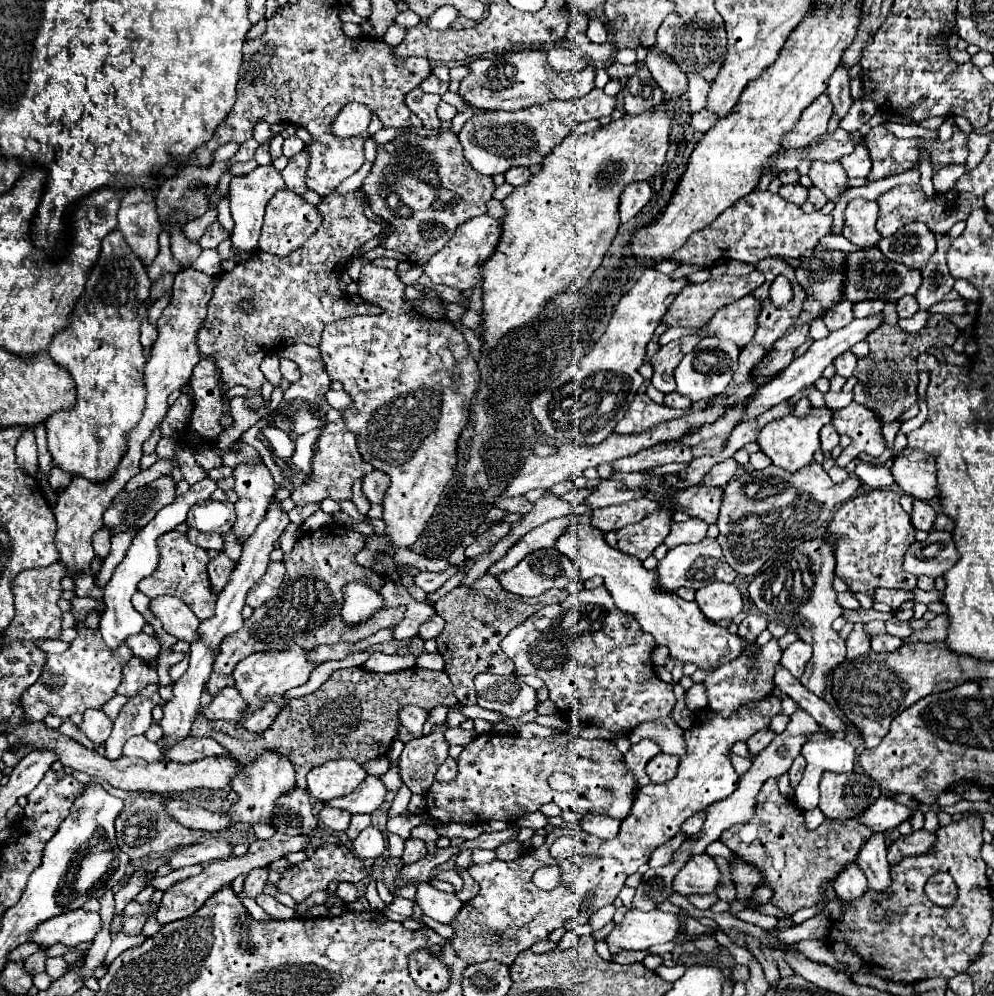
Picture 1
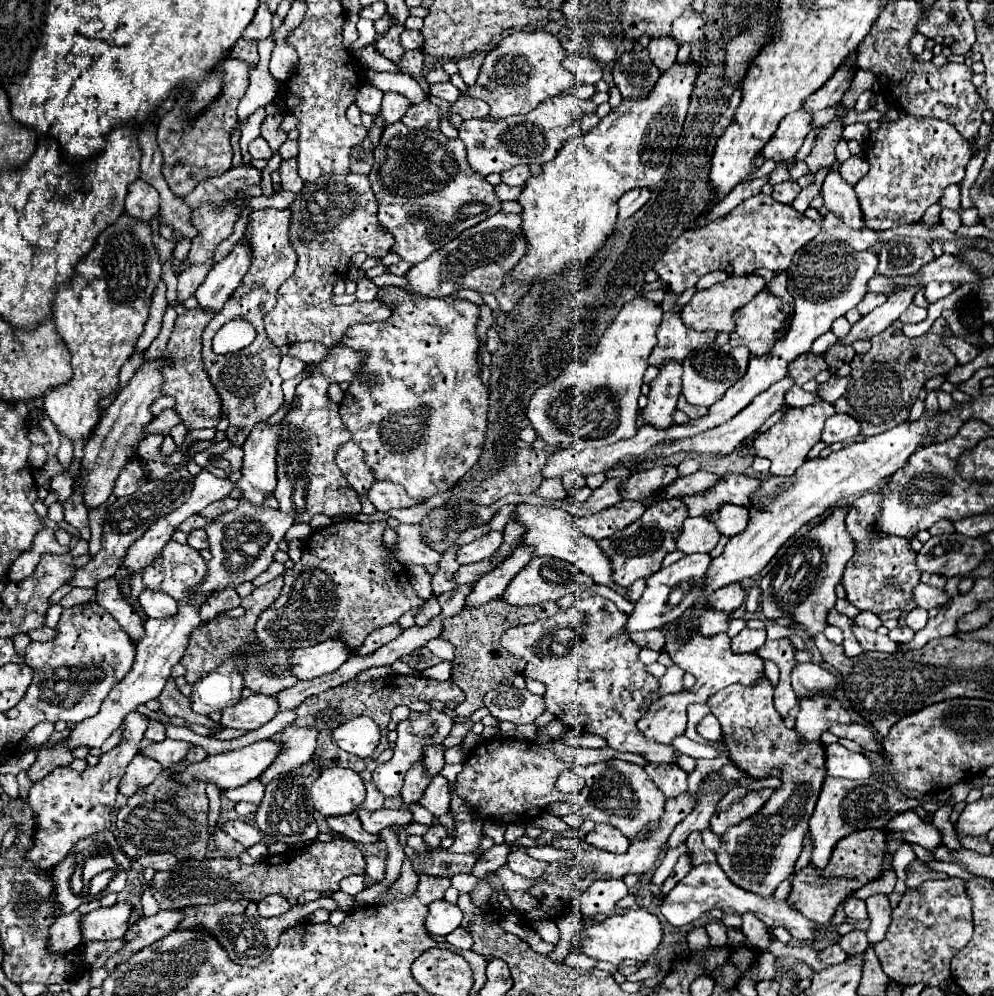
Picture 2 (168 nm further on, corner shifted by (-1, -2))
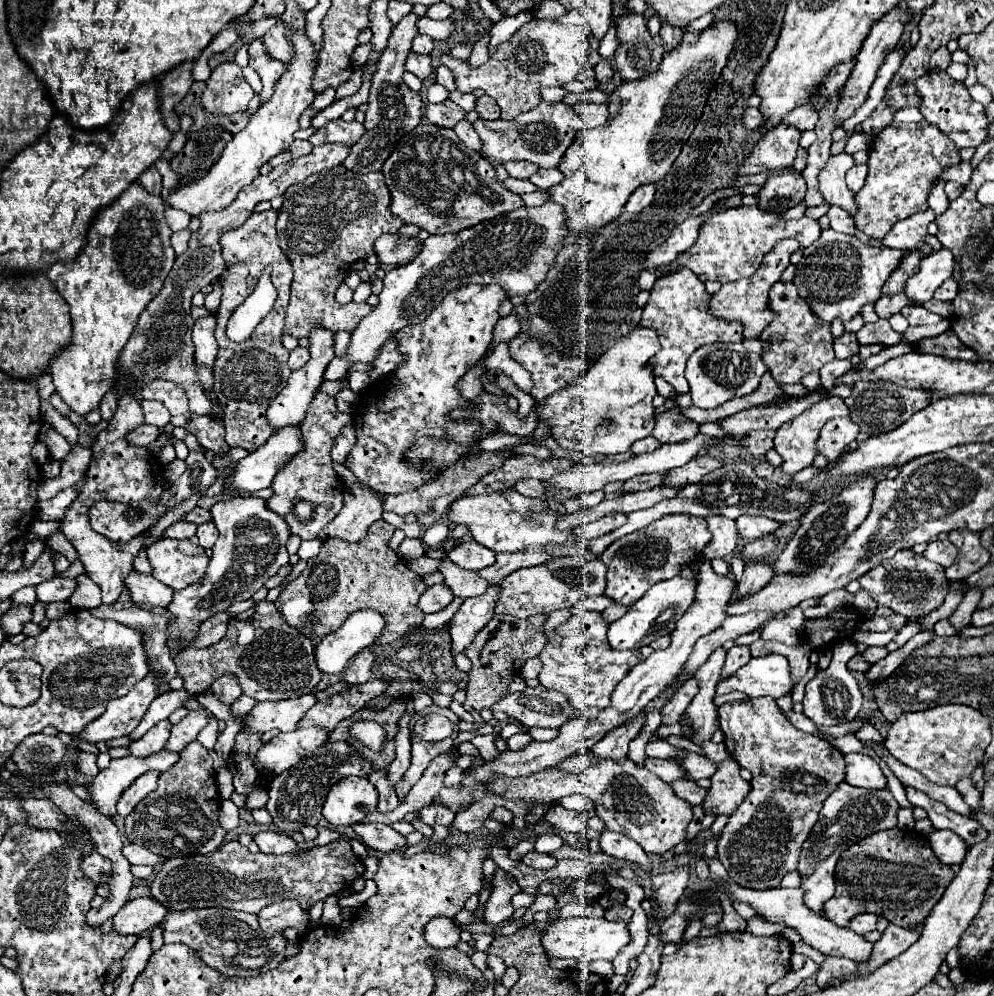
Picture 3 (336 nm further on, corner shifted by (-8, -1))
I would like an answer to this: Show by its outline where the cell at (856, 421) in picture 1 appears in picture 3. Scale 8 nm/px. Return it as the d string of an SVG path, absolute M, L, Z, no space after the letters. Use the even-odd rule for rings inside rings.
M839 417L839 419L829 419L819 435L817 441L817 449L821 455L825 455L829 461L835 461L843 449L855 441L855 437L859 435L859 427L855 423L851 423L849 417Z

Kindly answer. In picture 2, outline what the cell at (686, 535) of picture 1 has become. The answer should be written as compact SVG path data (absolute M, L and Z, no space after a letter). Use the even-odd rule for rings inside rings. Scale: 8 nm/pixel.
M698 516L698 518L686 518L684 530L676 540L676 544L678 550L682 550L684 554L694 554L694 552L708 554L718 544L718 540L720 540L720 532L714 526L714 522L708 520L706 516Z

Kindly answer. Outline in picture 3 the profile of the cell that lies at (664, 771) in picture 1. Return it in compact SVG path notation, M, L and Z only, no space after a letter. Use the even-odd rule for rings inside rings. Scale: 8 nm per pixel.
M677 779L675 783L671 783L671 789L675 791L675 795L679 795L681 799L685 799L691 805L701 805L703 799L705 799L705 795L707 795L707 791L701 789L691 779Z

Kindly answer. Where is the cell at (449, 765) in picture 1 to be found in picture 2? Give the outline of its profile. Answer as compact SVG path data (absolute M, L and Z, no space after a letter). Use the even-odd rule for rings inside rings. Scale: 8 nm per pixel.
M438 774L428 784L428 788L426 788L424 796L418 800L418 804L422 804L426 810L430 810L436 818L442 816L442 814L446 814L450 810L450 788L448 788L448 780Z

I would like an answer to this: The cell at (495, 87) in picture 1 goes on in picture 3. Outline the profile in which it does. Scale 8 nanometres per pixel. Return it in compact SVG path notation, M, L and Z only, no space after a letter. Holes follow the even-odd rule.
M573 9L561 17L561 21L529 21L517 29L509 41L499 45L495 55L477 69L469 69L465 61L455 61L447 53L443 53L441 63L455 73L459 91L469 93L473 89L483 89L501 107L501 119L509 121L541 103L541 87L561 87L575 79L581 69L575 57L581 55L579 51L585 43L587 37L583 35L583 17L577 9Z

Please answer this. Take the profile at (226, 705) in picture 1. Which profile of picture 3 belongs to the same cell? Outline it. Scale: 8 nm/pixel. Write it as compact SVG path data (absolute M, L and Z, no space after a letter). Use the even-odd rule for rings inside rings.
M307 693L295 699L263 701L245 715L247 733L265 733L269 729L295 731L297 721L315 705L315 695Z

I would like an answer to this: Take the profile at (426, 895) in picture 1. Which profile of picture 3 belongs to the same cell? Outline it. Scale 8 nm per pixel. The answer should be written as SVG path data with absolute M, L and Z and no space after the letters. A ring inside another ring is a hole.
M435 917L425 927L425 941L437 949L453 947L459 941L461 925L455 919L447 917Z

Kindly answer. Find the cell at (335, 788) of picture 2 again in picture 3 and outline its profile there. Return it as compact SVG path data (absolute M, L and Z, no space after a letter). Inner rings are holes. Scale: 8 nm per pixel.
M365 777L341 779L331 787L323 805L323 817L331 825L353 825L365 819L377 807L377 791Z

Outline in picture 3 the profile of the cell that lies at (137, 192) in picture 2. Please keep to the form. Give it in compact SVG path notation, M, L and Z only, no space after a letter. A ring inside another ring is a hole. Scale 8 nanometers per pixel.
M149 167L145 173L141 173L137 181L145 187L147 193L151 193L151 195L161 195L161 189L163 189L163 185L161 185L161 175L159 175L159 171L157 171L155 167Z

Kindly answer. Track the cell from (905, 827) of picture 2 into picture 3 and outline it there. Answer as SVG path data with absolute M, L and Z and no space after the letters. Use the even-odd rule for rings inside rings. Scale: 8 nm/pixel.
M935 829L933 831L933 851L941 863L953 865L953 863L963 863L967 845L953 831Z

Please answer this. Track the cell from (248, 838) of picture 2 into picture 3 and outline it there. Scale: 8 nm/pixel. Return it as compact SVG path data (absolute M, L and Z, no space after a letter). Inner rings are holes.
M259 831L257 835L253 835L253 839L259 845L261 853L281 855L281 853L299 853L301 851L289 835L283 835L277 831Z

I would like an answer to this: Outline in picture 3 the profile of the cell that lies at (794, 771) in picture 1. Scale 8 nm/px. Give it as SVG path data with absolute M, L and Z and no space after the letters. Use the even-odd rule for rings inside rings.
M757 697L757 699L749 699L749 701L743 701L743 703L723 703L719 709L719 723L721 723L721 731L725 735L725 745L727 745L727 751L731 753L731 757L745 769L749 769L753 773L753 779L751 779L751 793L747 795L747 799L741 803L741 807L735 811L735 815L729 817L729 823L725 825L723 833L719 835L719 841L717 841L717 857L719 861L725 865L727 869L727 875L729 879L733 881L755 881L759 887L757 889L771 889L771 887L779 887L779 881L791 873L791 871L797 871L797 863L799 863L799 851L801 851L801 845L803 841L807 839L811 827L815 825L817 817L819 817L819 811L825 803L825 799L837 789L837 785L845 779L845 761L843 761L843 753L839 749L835 749L829 741L817 737L817 735L809 735L805 731L799 731L785 715L783 711L777 707L775 699L771 697Z

